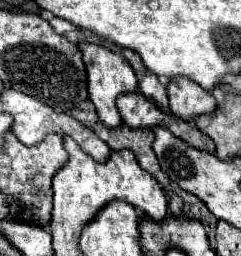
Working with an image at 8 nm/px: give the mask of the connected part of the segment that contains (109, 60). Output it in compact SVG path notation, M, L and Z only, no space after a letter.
M80 44L80 50L84 54L84 64L86 64L86 72L88 72L88 92L90 92L90 100L96 106L98 118L104 126L108 128L118 128L122 124L122 118L118 114L116 108L116 98L120 94L128 94L138 90L138 80L136 74L132 70L132 66L118 58L112 50L104 48L104 46L96 46L96 44Z

